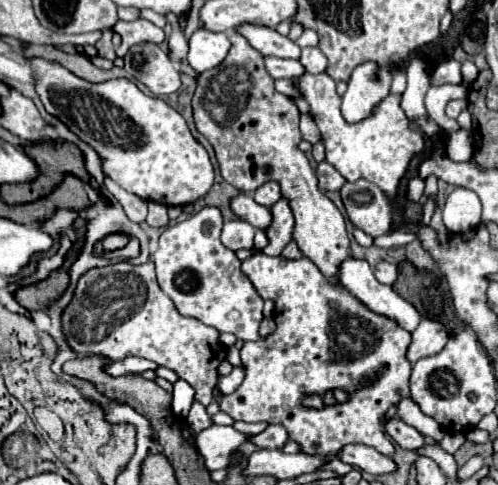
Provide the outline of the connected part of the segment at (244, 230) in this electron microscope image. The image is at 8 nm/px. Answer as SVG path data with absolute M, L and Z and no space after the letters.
M231 220L223 224L221 232L221 242L229 250L239 250L239 248L253 248L253 234L255 228L249 222L243 220Z

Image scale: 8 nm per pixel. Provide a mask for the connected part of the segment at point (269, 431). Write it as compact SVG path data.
M271 424L263 432L249 436L249 442L257 448L281 448L287 442L287 430L279 424Z

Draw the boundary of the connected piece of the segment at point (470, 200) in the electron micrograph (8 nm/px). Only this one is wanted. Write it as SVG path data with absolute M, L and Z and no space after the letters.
M457 187L443 206L443 222L453 234L463 234L481 224L481 202L475 192Z

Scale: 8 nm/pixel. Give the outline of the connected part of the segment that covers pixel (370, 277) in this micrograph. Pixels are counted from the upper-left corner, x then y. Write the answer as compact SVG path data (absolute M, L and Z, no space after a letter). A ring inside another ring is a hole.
M347 258L339 266L339 282L355 294L369 310L393 318L407 332L413 332L421 322L419 312L403 300L391 286L377 282L367 260Z

